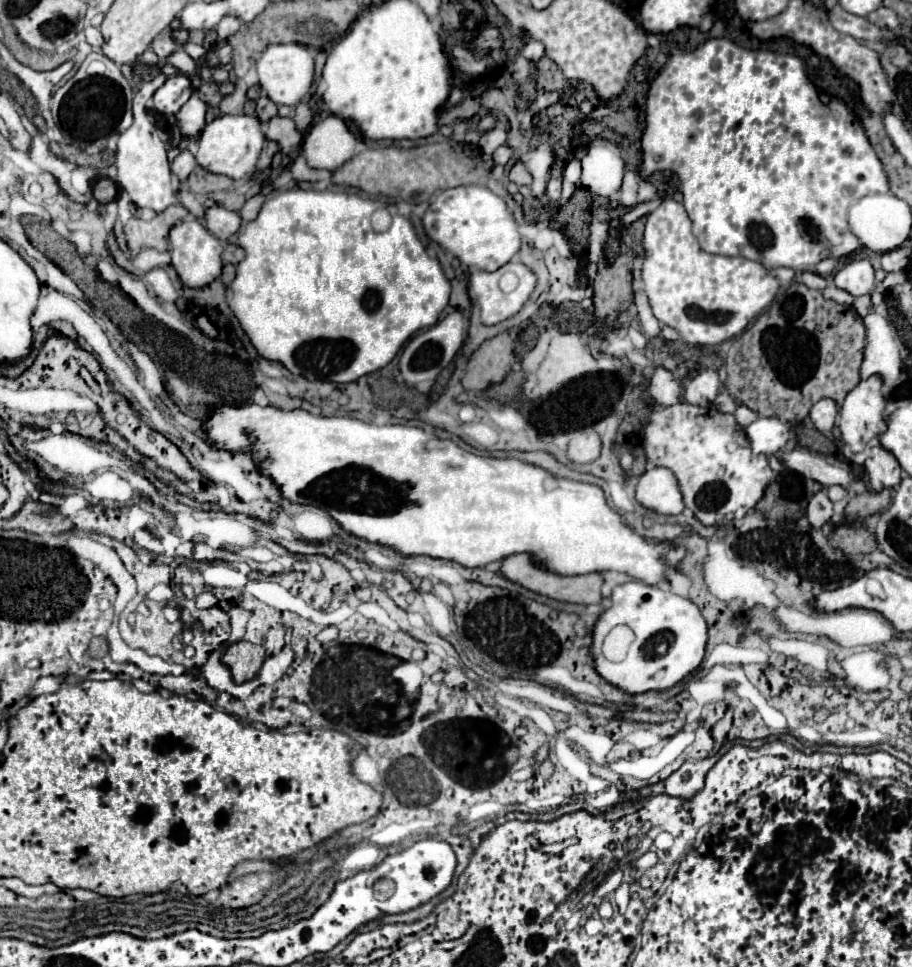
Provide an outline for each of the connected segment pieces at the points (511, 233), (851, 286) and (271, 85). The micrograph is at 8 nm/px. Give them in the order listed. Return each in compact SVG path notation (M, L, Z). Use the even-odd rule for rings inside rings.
M458 186L436 194L424 216L424 228L442 248L466 266L478 270L498 270L520 250L520 234L512 212L506 202L486 186Z
M868 258L854 260L836 272L834 284L852 296L868 294L874 288L874 266Z
M276 44L264 50L260 60L256 62L256 70L260 78L260 88L268 94L272 102L296 106L310 92L314 80L314 58L302 44Z

